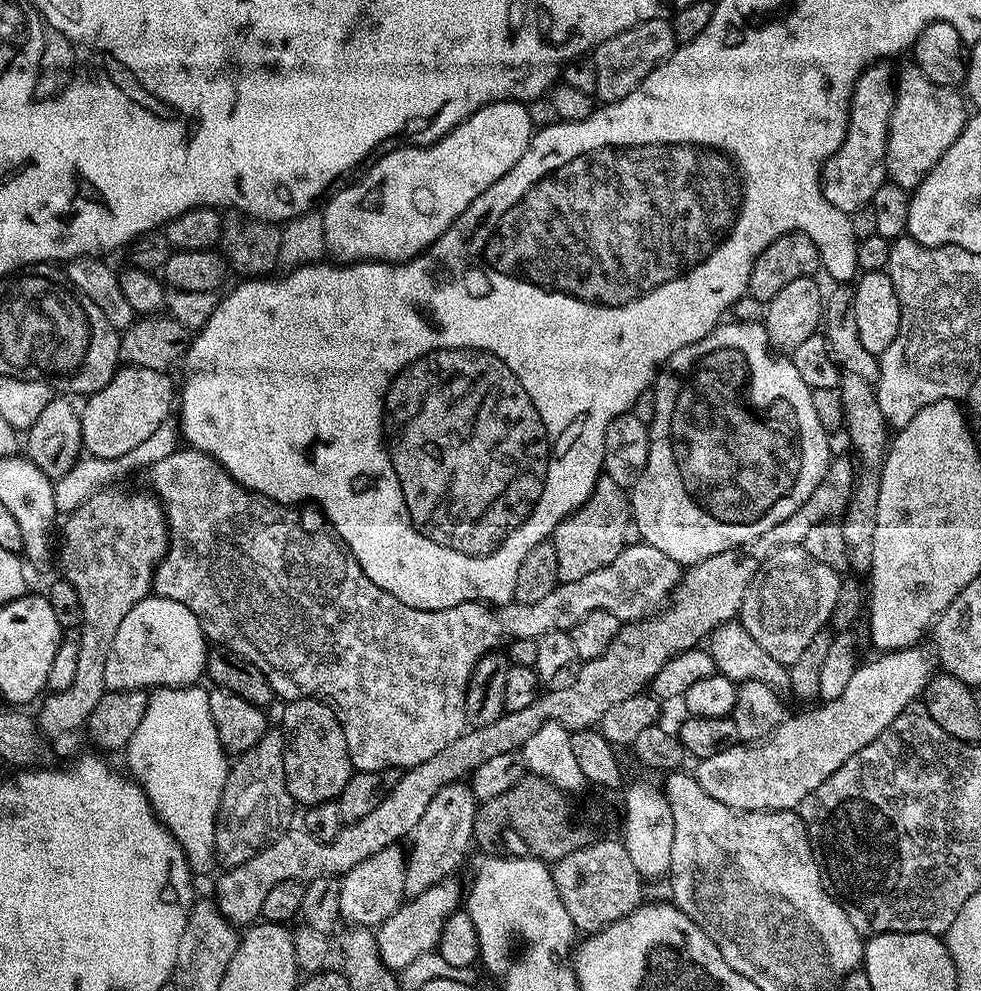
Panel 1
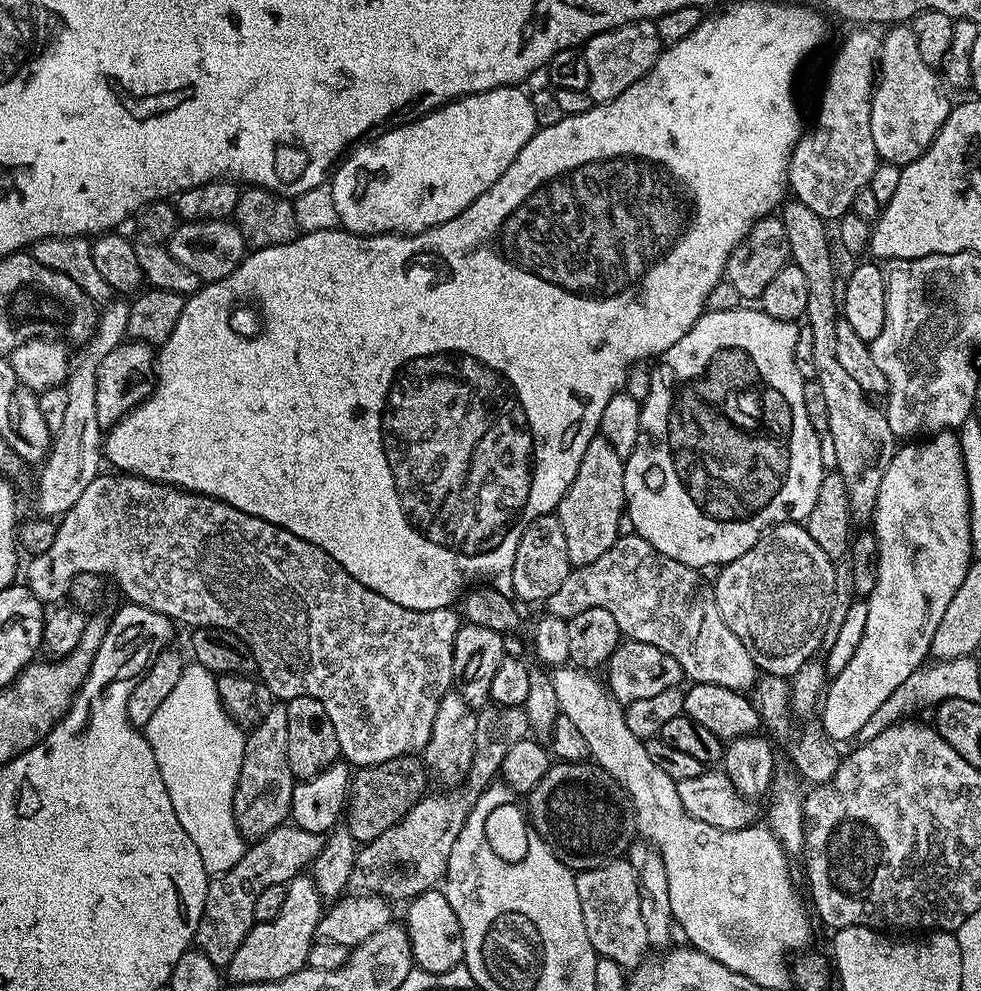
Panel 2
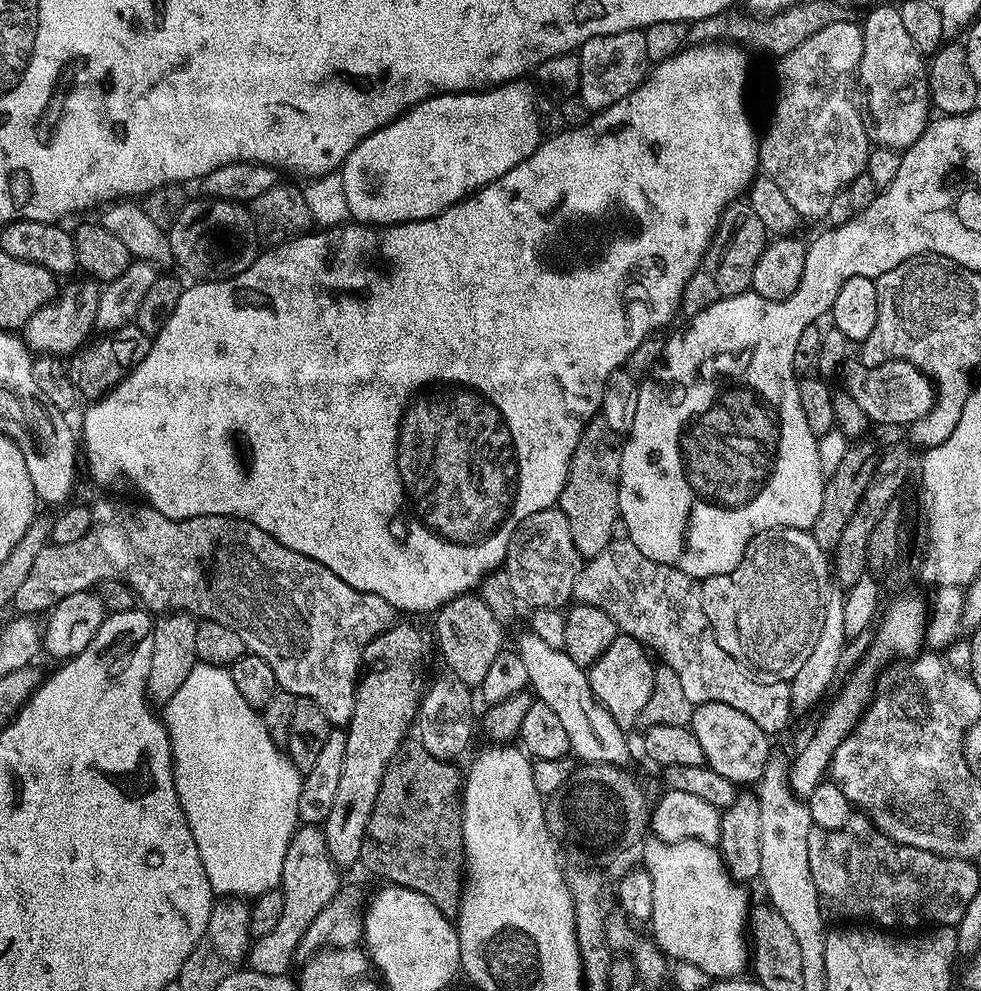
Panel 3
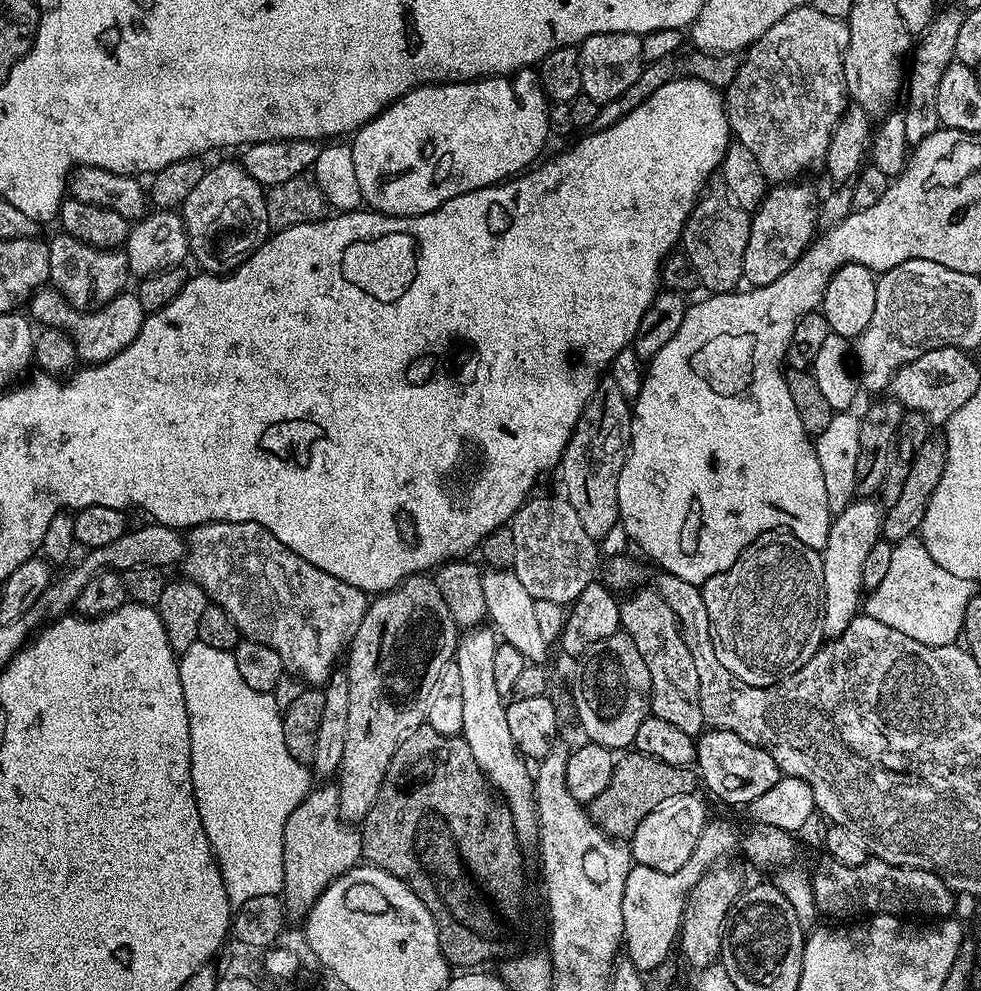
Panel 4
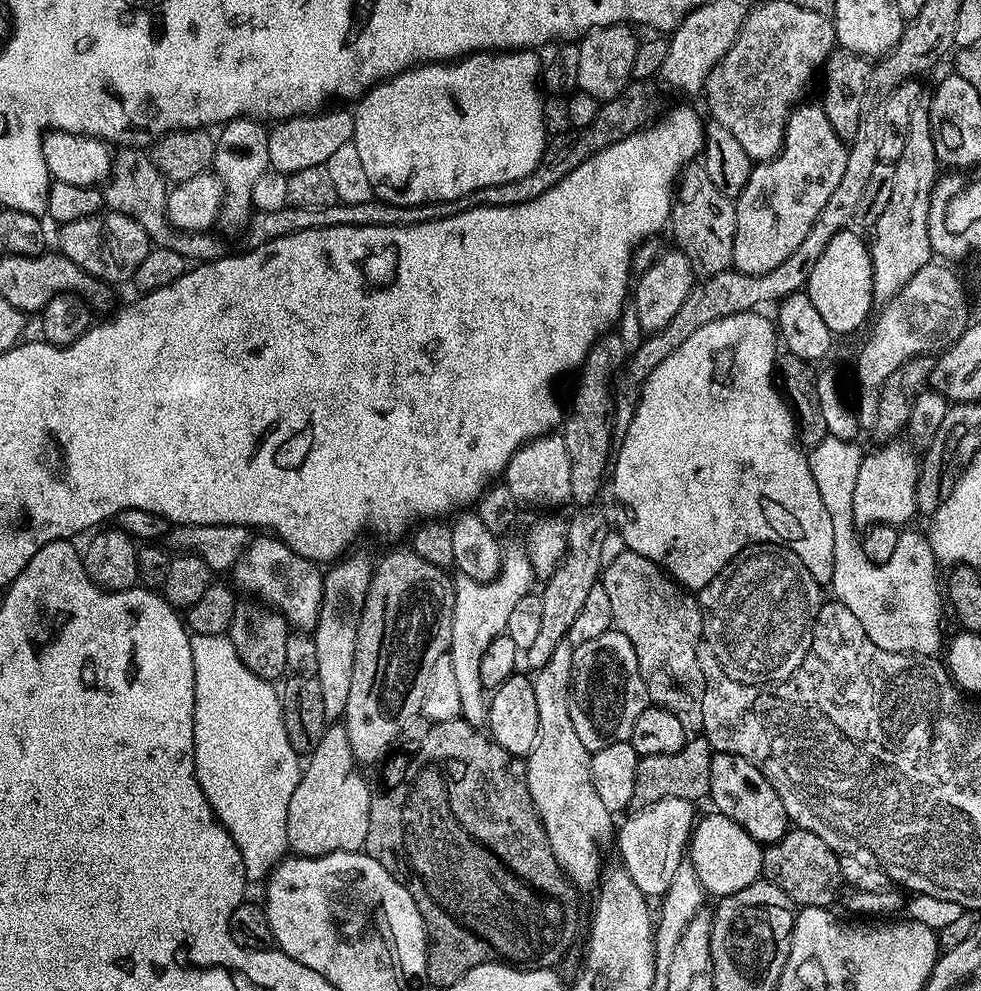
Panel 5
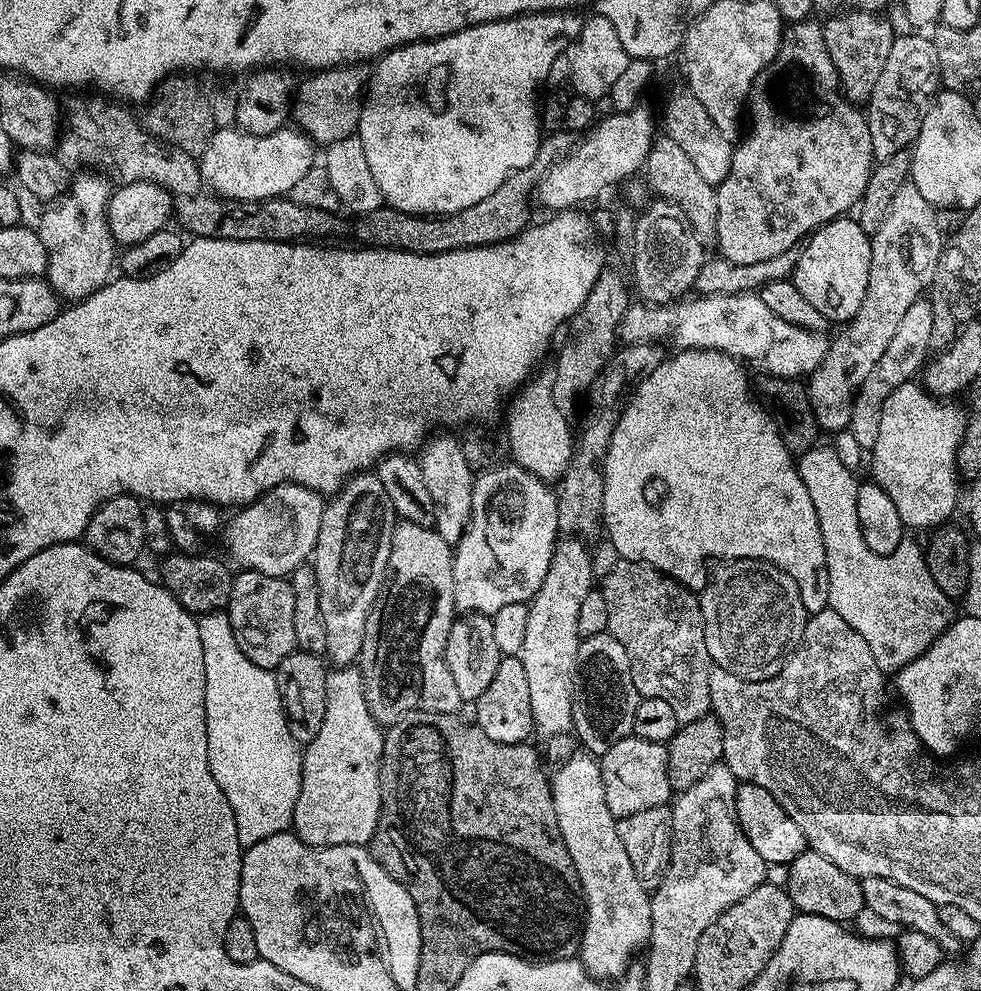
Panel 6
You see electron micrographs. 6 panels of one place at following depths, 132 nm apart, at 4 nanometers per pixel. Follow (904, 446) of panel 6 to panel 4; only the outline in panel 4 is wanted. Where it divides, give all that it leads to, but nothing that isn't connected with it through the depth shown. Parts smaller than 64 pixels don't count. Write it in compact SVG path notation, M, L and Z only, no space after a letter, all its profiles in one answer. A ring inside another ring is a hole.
M872 498L853 499L832 517L830 534L826 534L826 546L822 549L822 582L824 583L824 607L820 617L820 630L825 637L840 636L846 626L862 608L862 562L870 554L870 546L882 536L882 508Z

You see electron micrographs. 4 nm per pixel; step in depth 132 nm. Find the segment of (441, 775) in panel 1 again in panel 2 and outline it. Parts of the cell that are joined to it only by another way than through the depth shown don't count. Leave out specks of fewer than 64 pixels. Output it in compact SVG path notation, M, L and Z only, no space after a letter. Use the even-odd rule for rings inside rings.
M281 826L268 836L249 843L242 858L228 872L209 879L206 906L196 927L195 947L216 965L227 969L230 958L238 954L238 946L246 938L254 918L254 902L266 886L287 885L288 881L301 875L322 850L325 837L318 832L307 832L295 826Z

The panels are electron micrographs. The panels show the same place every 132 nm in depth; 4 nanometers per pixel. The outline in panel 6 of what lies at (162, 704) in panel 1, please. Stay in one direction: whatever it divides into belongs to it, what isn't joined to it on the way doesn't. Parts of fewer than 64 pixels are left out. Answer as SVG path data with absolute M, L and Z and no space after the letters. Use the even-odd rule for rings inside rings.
M227 611L207 612L196 625L206 666L208 769L222 794L226 794L230 810L234 810L238 842L246 850L262 842L262 838L270 838L270 834L291 829L302 778L302 748L288 729L275 675L269 669L254 666L238 650Z

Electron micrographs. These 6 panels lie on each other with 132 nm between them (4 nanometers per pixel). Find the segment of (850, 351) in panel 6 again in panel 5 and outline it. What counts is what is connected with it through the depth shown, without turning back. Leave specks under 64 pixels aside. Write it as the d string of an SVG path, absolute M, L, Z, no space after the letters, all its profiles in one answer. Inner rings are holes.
M917 102L910 110L910 130L904 135L906 146L894 161L894 190L890 203L882 210L882 218L874 225L876 237L870 240L872 254L872 298L876 302L887 302L895 298L898 290L922 270L922 266L933 263L934 253L930 240L930 206L932 189L938 183L936 147L928 104Z

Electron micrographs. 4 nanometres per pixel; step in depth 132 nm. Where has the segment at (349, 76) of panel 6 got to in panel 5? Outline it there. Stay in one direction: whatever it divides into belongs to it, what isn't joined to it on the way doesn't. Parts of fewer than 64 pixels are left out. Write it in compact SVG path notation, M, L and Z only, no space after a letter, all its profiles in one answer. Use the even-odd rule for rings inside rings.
M336 106L333 112L321 110L307 116L291 116L288 120L273 123L268 128L268 166L274 173L291 174L310 166L327 165L329 158L341 146L352 143L356 117L351 111L343 112Z

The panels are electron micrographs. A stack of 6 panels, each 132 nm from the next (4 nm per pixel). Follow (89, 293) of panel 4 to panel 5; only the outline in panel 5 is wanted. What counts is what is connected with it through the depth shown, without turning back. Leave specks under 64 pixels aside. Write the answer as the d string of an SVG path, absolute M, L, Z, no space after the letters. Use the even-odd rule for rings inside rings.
M111 210L99 212L90 218L78 218L78 222L66 222L59 225L58 231L58 251L70 258L70 262L77 264L83 272L88 272L112 286L117 286L116 284L122 283L123 280L131 281L142 263L142 258L146 258L146 254L154 247L146 230L142 230L142 226L138 226L134 218Z

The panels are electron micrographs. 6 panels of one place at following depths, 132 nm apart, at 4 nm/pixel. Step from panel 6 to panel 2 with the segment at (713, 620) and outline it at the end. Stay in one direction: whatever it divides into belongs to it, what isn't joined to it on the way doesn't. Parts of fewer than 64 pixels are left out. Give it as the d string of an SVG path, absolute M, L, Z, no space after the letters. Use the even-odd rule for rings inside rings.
M793 522L791 524L779 524L777 528L771 528L770 531L757 539L753 548L746 550L746 554L742 554L742 558L723 565L715 573L717 576L716 580L714 579L714 591L718 602L718 614L722 614L722 622L726 622L726 626L736 635L738 642L742 642L742 646L746 646L750 658L756 663L757 669L761 673L790 678L807 660L813 659L817 655L816 651L821 651L826 634L826 622L830 618L831 600L835 594L836 567L837 565L833 560L827 557L822 548L818 546L818 542L814 542L814 538L810 538L807 527L803 523Z

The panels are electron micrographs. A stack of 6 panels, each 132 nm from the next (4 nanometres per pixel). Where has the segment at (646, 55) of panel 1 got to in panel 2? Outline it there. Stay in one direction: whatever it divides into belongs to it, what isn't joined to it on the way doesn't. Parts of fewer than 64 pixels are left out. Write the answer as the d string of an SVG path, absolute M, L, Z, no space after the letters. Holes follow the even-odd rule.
M636 20L633 24L623 24L592 36L584 41L582 51L586 67L590 70L587 94L593 105L609 104L618 94L630 90L634 82L643 78L656 64L662 45L655 23L650 20Z

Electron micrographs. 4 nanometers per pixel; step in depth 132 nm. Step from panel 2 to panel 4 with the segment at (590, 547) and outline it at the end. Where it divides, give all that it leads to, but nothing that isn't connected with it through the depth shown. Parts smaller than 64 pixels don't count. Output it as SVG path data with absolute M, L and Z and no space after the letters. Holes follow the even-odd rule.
M601 379L582 410L558 465L558 473L564 479L562 496L574 506L583 529L594 541L599 542L606 530L613 528L619 521L618 474L628 456L631 437L630 402L612 379Z

